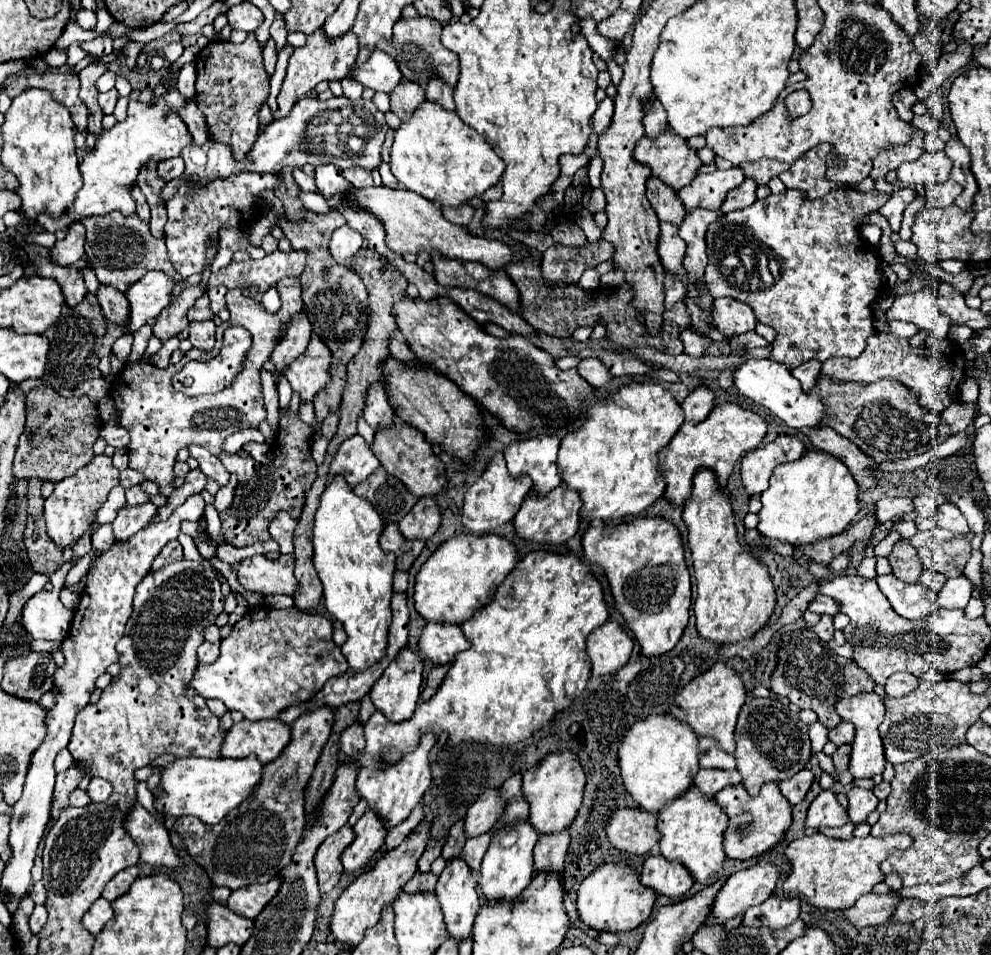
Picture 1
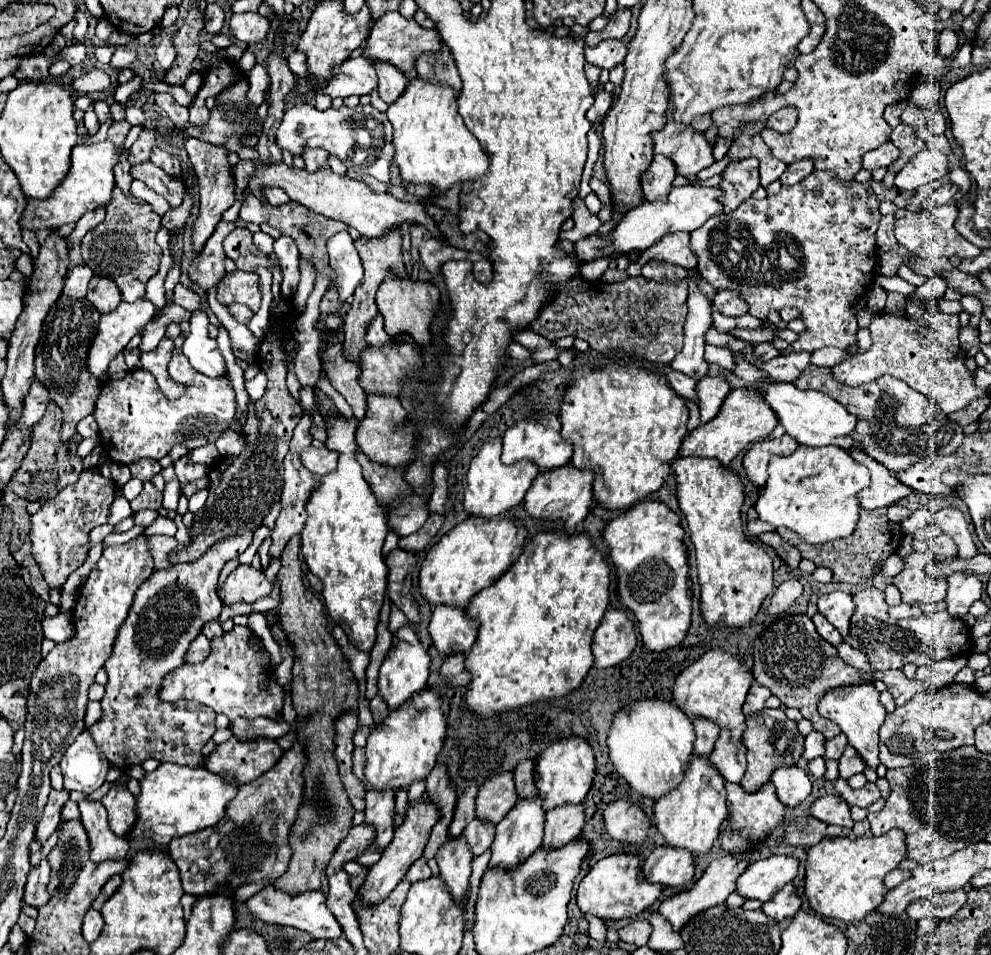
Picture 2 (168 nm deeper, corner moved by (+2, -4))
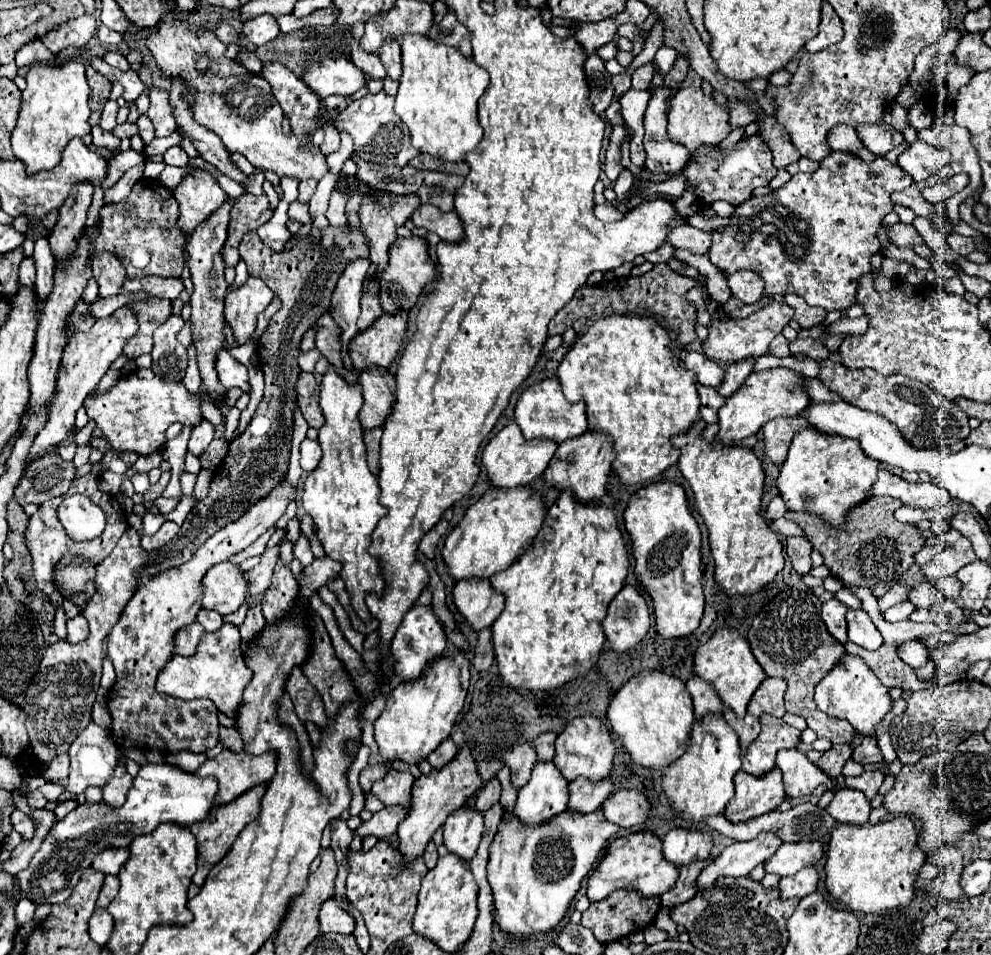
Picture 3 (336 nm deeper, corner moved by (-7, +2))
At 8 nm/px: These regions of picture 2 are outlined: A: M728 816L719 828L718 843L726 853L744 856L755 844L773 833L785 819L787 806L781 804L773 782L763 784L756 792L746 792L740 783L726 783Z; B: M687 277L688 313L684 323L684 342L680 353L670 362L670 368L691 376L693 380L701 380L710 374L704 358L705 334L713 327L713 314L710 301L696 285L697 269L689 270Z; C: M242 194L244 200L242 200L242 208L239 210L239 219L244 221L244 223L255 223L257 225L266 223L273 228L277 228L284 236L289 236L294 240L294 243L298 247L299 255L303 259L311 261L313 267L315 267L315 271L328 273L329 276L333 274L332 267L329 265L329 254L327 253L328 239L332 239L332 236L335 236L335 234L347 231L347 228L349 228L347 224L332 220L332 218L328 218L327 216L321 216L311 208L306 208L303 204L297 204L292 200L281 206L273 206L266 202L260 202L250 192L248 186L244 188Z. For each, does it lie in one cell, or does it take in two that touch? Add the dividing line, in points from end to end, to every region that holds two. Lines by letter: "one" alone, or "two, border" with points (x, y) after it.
A: one
B: one
C: one

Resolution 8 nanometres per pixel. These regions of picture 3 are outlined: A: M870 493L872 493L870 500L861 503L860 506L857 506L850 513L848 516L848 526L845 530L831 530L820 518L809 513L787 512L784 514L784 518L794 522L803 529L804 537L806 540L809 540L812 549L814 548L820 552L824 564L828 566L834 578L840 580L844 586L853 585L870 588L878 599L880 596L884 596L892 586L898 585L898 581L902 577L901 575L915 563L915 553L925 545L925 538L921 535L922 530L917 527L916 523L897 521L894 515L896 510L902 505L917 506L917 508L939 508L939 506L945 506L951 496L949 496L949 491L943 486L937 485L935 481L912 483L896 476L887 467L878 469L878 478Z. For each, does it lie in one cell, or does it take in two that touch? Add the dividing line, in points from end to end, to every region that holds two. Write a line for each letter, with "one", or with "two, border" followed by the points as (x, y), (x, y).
A: two, border (872, 497), (874, 495), (889, 495), (896, 498), (902, 504)

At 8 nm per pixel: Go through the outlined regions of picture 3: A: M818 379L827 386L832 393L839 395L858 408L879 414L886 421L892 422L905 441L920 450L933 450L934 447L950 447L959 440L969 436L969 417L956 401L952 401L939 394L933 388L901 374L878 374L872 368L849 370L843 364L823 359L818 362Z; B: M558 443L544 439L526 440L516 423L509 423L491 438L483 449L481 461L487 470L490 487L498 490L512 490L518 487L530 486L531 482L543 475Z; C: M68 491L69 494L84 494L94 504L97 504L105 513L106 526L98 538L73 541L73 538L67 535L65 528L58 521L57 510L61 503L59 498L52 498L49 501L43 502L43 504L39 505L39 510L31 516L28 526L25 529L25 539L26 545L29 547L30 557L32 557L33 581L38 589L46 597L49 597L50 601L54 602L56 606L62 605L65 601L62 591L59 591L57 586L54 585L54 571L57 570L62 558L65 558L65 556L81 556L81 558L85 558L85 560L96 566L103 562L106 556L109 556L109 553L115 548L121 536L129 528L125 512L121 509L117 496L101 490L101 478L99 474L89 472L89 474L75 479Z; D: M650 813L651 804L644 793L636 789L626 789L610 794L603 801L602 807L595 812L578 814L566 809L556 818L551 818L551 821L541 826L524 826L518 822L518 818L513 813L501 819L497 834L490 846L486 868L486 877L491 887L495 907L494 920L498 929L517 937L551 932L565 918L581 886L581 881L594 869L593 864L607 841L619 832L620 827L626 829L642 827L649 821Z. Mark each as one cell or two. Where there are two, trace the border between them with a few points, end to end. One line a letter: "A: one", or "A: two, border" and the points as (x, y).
A: one
B: one
C: one
D: two, border (601, 808), (602, 814), (608, 821), (620, 826)

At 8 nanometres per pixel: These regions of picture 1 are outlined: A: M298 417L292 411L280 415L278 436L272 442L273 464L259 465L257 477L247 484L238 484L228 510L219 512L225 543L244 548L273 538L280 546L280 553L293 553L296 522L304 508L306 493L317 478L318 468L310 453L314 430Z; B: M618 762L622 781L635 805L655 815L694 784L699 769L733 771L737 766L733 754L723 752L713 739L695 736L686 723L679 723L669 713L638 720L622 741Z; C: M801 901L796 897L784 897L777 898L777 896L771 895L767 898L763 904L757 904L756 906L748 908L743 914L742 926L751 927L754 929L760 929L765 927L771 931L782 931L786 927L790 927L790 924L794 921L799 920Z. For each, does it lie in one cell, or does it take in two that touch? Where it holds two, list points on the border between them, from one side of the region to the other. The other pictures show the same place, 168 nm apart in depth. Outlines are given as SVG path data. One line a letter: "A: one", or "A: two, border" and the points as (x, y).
A: two, border (295, 522), (285, 511), (281, 511), (268, 525), (268, 531), (272, 537)
B: two, border (699, 737), (698, 764), (701, 768)
C: one

